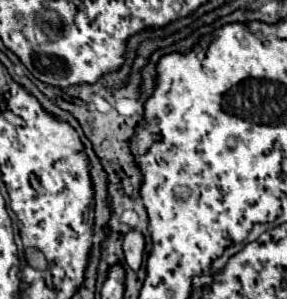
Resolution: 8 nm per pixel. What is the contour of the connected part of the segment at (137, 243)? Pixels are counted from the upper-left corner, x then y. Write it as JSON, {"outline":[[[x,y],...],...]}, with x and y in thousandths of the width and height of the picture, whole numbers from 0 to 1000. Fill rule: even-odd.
{"outline":[[[449,773],[436,786],[436,806],[429,806],[429,839],[436,839],[436,880],[456,893],[456,900],[484,900],[491,893],[491,873],[498,873],[498,826],[505,826],[505,799],[484,773]]]}

